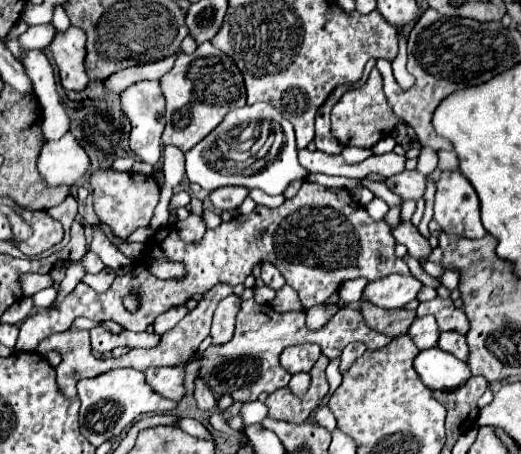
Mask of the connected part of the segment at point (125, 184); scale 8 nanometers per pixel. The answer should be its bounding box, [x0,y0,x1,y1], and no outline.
[91,171,159,239]

